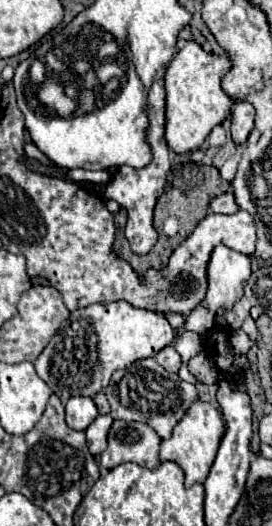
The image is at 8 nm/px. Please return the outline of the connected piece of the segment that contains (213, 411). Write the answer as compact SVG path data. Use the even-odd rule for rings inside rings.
M197 400L189 410L187 414L183 416L183 420L175 426L173 430L173 436L169 440L163 440L161 442L161 460L171 460L171 462L177 462L183 472L185 472L185 486L193 486L195 482L205 482L209 470L211 470L211 464L217 456L217 450L219 450L219 442L225 434L225 422L223 422L223 416L217 412L217 408L213 408L211 404L207 402L201 402Z

